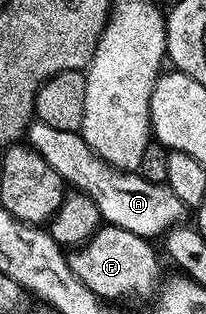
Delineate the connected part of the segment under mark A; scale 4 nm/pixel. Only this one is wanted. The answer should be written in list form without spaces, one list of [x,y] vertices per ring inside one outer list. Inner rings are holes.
[[[35,120],[32,121],[28,128],[27,140],[30,146],[43,155],[45,160],[62,176],[66,185],[69,185],[72,189],[81,190],[94,198],[104,223],[121,227],[151,240],[154,239],[153,236],[158,235],[160,237],[168,233],[174,226],[186,221],[185,216],[189,214],[189,210],[173,194],[167,183],[149,181],[136,171],[120,171],[117,167],[112,167],[102,158],[98,158],[90,153],[85,138],[79,132],[59,131],[40,120]]]

